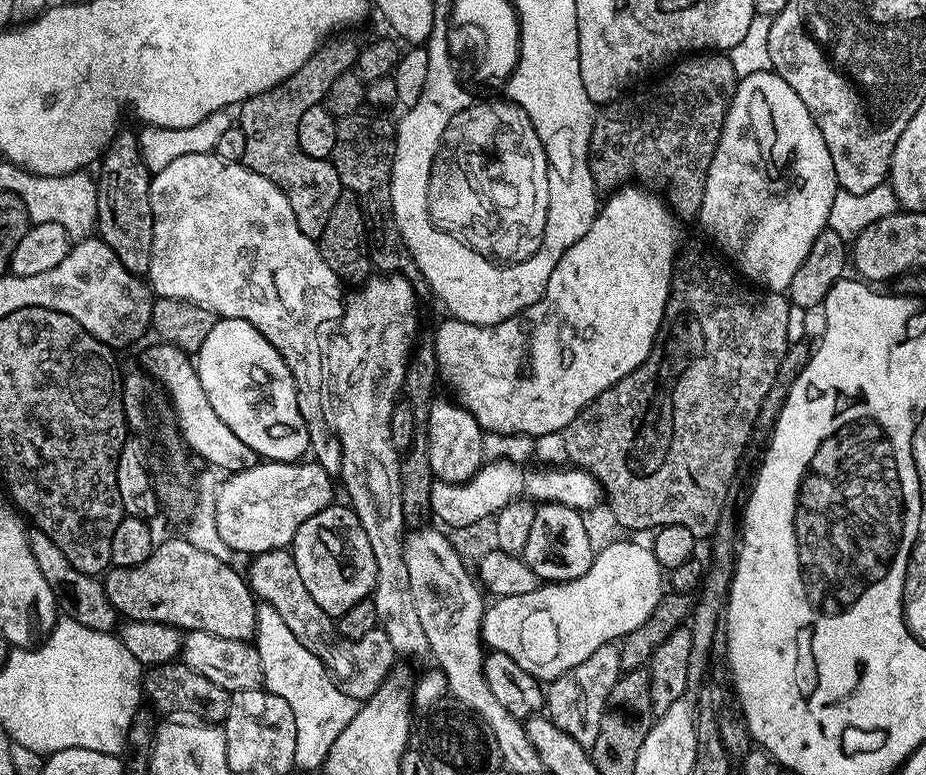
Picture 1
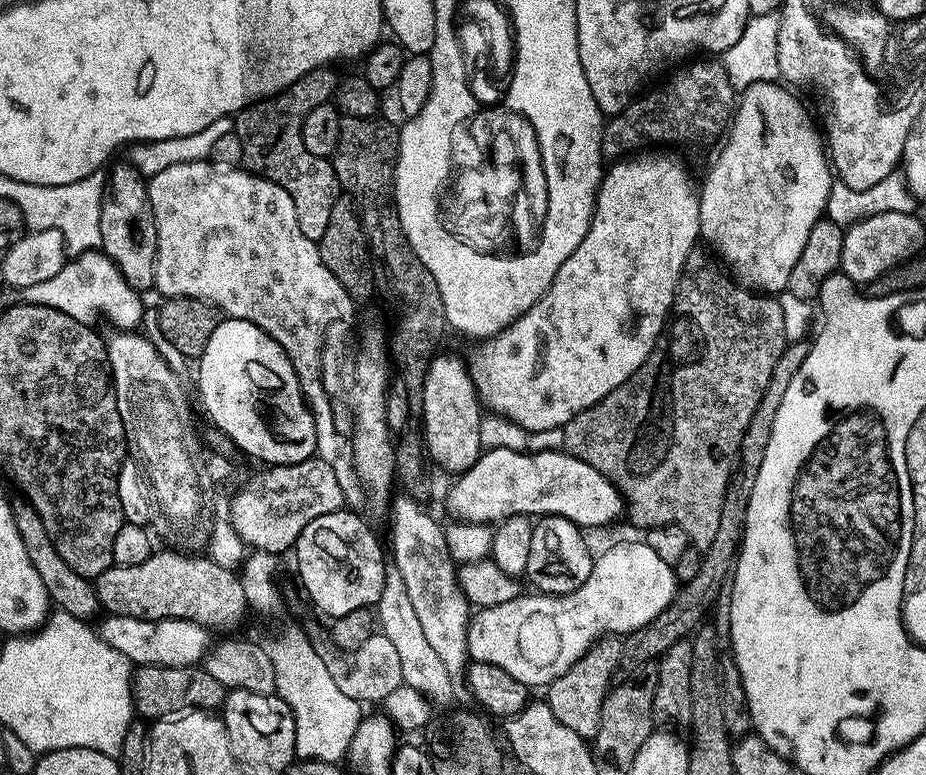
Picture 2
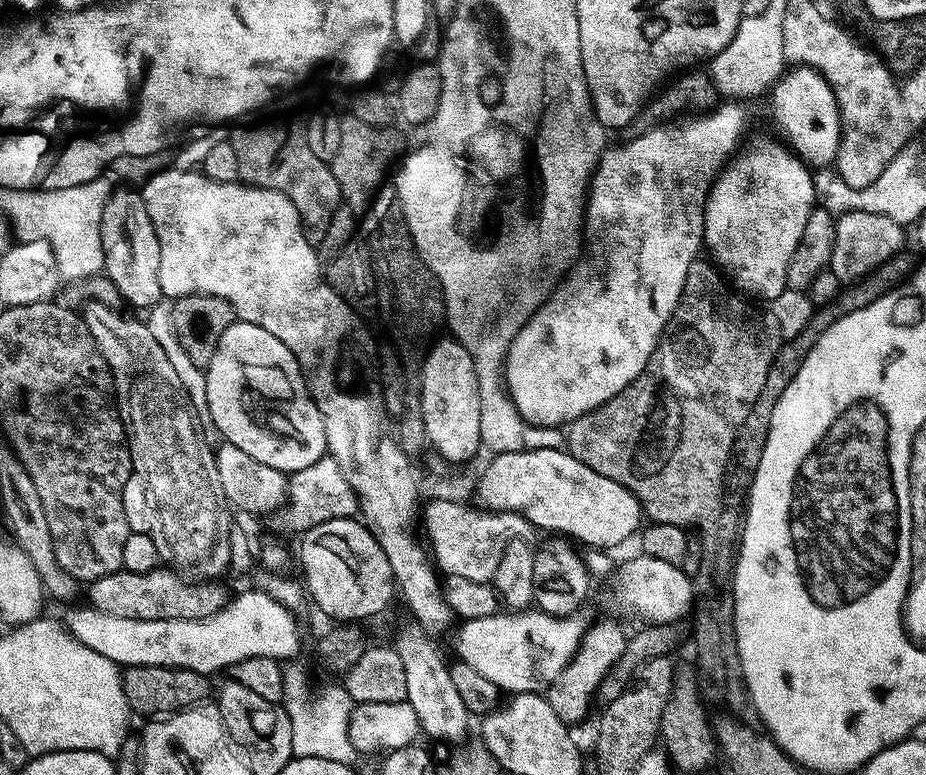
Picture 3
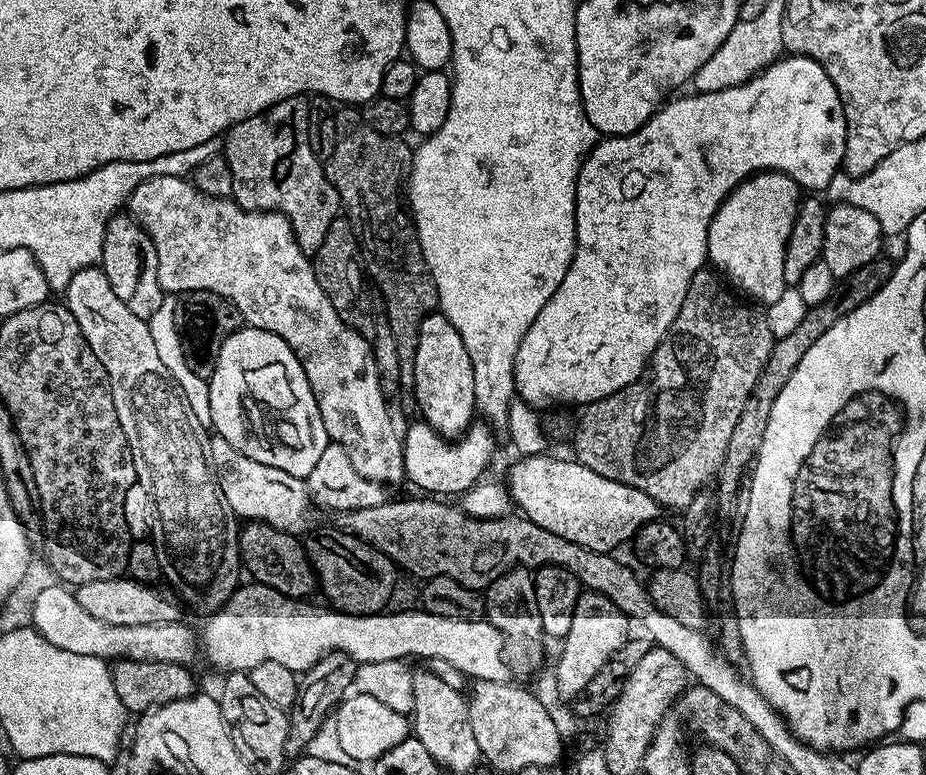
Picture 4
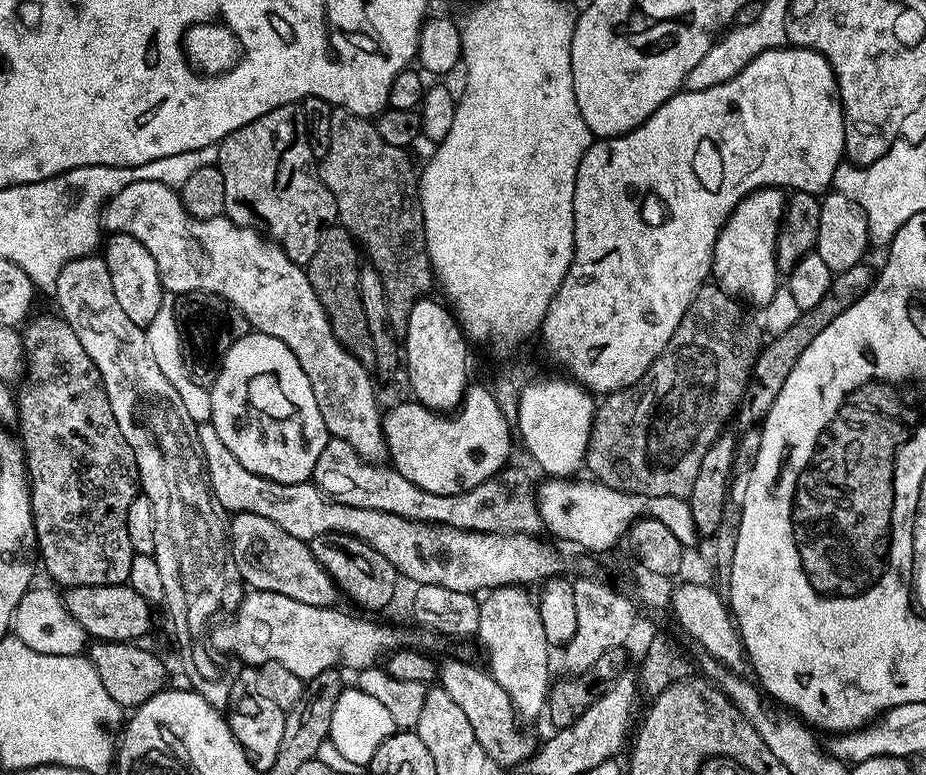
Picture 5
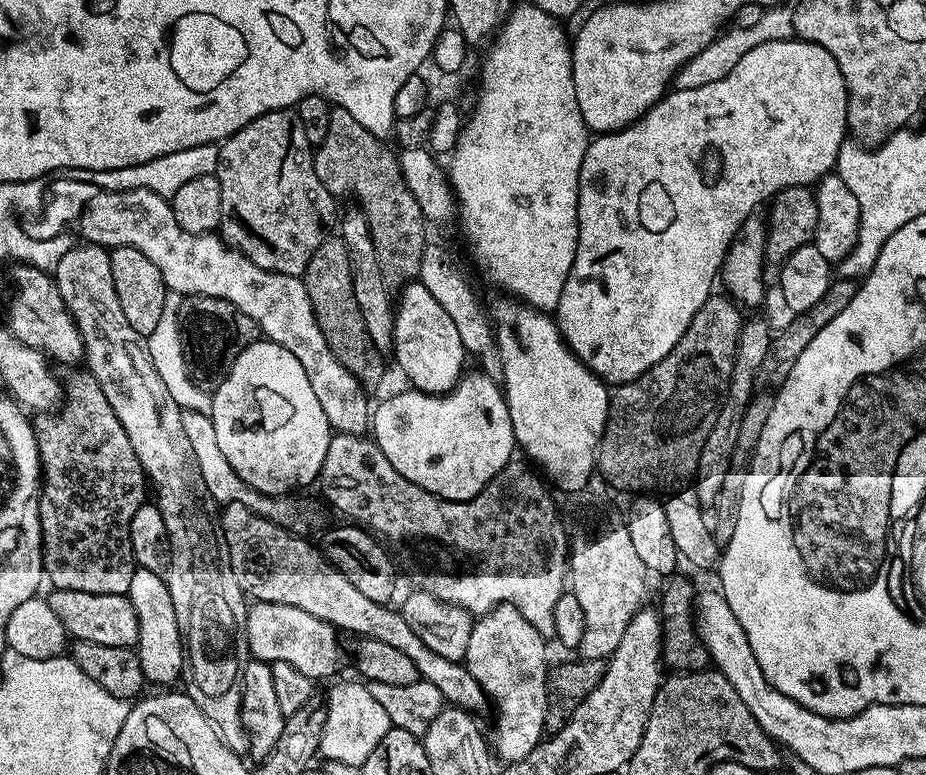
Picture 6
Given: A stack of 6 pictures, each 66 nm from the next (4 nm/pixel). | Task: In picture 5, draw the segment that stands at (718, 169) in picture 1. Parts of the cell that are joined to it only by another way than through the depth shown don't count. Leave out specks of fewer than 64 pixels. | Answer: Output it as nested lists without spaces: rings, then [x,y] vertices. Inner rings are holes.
[[[759,188],[738,202],[730,218],[720,227],[712,255],[711,279],[728,296],[765,306],[774,298],[778,285],[776,240],[786,215],[786,192],[783,188]]]

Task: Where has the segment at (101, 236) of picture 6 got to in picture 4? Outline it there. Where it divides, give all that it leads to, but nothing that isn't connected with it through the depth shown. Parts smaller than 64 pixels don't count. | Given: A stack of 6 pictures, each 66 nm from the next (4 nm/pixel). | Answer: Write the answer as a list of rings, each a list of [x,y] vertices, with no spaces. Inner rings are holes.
[[[151,176],[149,180],[144,180],[128,195],[126,212],[144,227],[146,234],[154,242],[154,250],[158,254],[158,282],[164,287],[165,293],[212,292],[215,296],[221,296],[222,299],[234,305],[240,311],[245,325],[261,328],[268,334],[278,334],[278,338],[282,338],[282,342],[286,342],[286,346],[290,346],[290,350],[294,350],[295,359],[302,366],[306,382],[310,382],[310,390],[314,390],[314,398],[318,402],[318,410],[322,414],[322,422],[326,426],[329,441],[333,444],[340,444],[342,450],[346,450],[346,458],[350,458],[350,466],[354,466],[354,470],[358,470],[358,474],[362,474],[362,478],[385,486],[405,483],[404,443],[401,433],[399,431],[396,433],[396,424],[392,421],[391,414],[388,413],[389,401],[380,385],[378,366],[374,362],[372,353],[372,341],[365,333],[356,332],[346,322],[342,322],[338,310],[334,310],[330,298],[326,298],[326,290],[322,290],[322,286],[318,286],[318,278],[312,269],[312,261],[298,246],[296,235],[292,232],[292,223],[289,222],[287,216],[281,212],[246,212],[243,208],[239,208],[236,201],[231,198],[215,200],[212,196],[202,195],[196,191],[191,179],[182,176]]]

